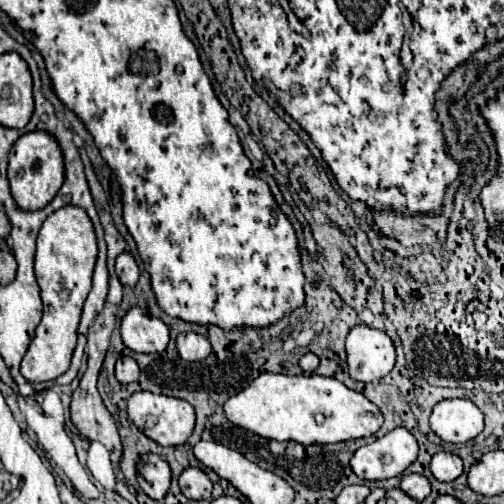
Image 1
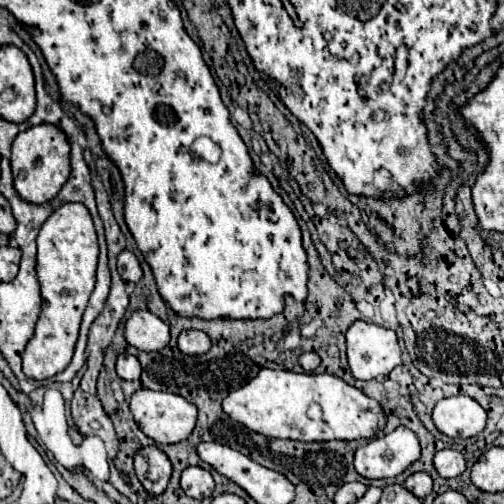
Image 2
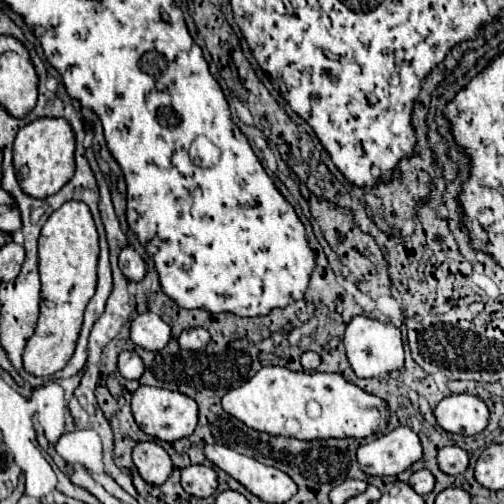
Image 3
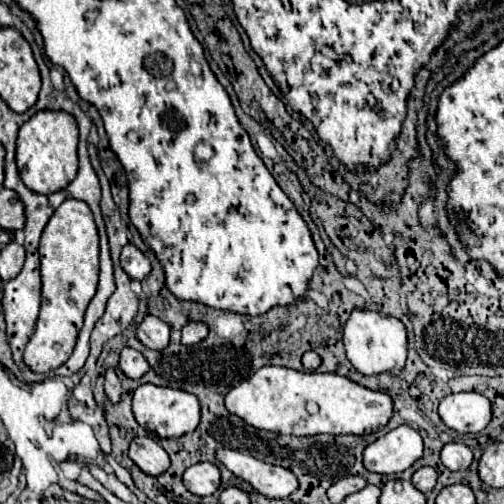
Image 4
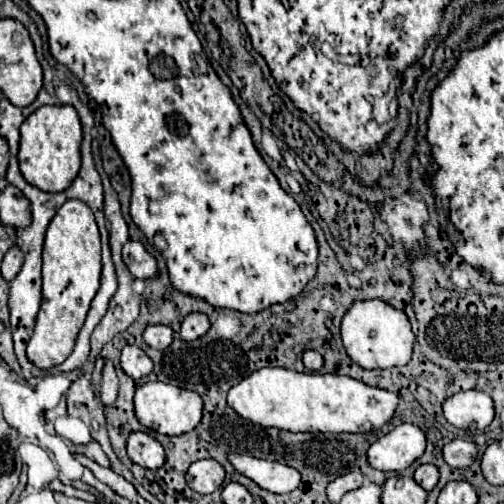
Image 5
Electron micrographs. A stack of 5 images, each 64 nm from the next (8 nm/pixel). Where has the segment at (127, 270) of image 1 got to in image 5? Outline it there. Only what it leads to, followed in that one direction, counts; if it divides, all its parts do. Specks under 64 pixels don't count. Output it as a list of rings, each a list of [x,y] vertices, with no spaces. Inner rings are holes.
[[[136,240],[126,242],[122,256],[124,256],[124,262],[126,262],[126,266],[128,266],[128,270],[132,272],[134,278],[148,280],[156,274],[154,270],[158,270],[154,256],[144,248],[142,242],[136,242]]]

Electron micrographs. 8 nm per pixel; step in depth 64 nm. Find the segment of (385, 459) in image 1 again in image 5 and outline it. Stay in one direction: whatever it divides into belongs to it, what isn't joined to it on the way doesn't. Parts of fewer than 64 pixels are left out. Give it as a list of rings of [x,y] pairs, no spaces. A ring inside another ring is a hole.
[[[404,422],[378,438],[368,450],[368,462],[382,472],[400,472],[424,454],[426,434],[422,428]]]

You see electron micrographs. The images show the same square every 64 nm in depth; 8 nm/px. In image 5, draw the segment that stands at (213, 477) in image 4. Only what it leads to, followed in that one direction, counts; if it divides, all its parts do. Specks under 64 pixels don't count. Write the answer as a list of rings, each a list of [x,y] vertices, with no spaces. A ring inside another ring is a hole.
[[[212,458],[194,462],[186,472],[188,486],[200,494],[212,494],[222,486],[224,478],[226,478],[224,466]]]

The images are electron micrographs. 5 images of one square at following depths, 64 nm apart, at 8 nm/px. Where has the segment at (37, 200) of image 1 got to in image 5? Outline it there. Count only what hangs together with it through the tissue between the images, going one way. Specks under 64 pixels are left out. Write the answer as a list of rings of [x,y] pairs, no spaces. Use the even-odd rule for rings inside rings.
[[[54,104],[54,106],[40,106],[32,116],[24,120],[20,126],[20,152],[18,162],[22,176],[44,192],[62,192],[66,190],[80,172],[82,158],[82,122],[72,108],[72,104]]]

